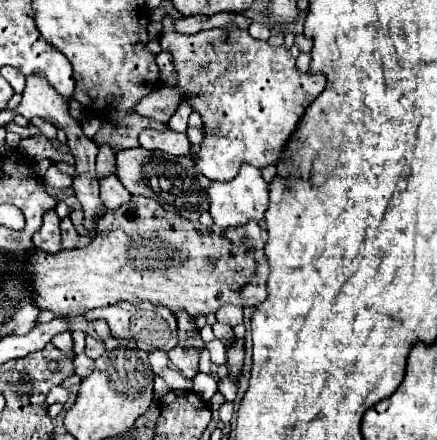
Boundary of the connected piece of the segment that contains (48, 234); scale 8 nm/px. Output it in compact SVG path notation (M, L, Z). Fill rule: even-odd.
M47 211L43 217L41 229L33 235L33 245L47 253L61 251L61 235L59 235L59 217L55 211Z

